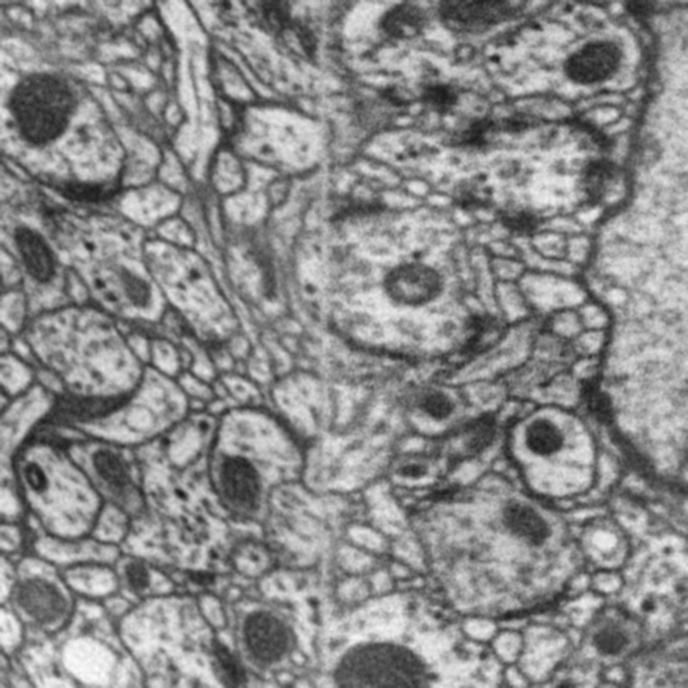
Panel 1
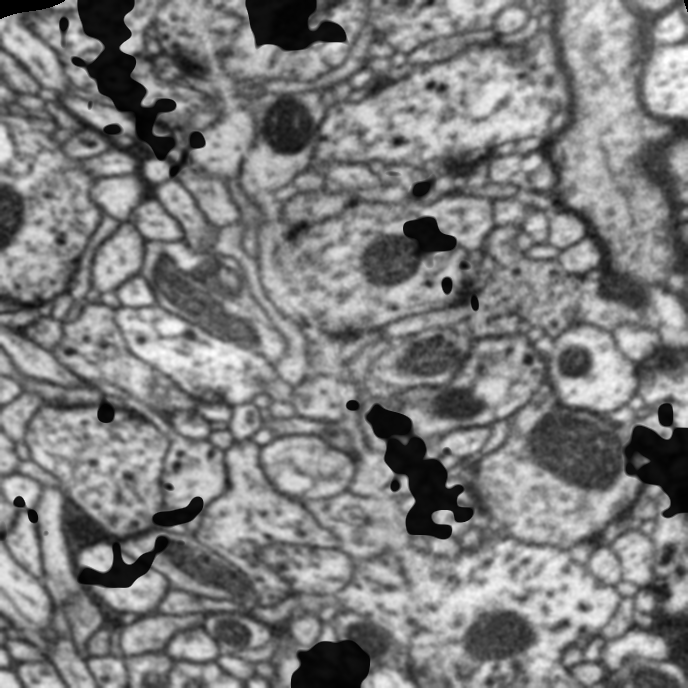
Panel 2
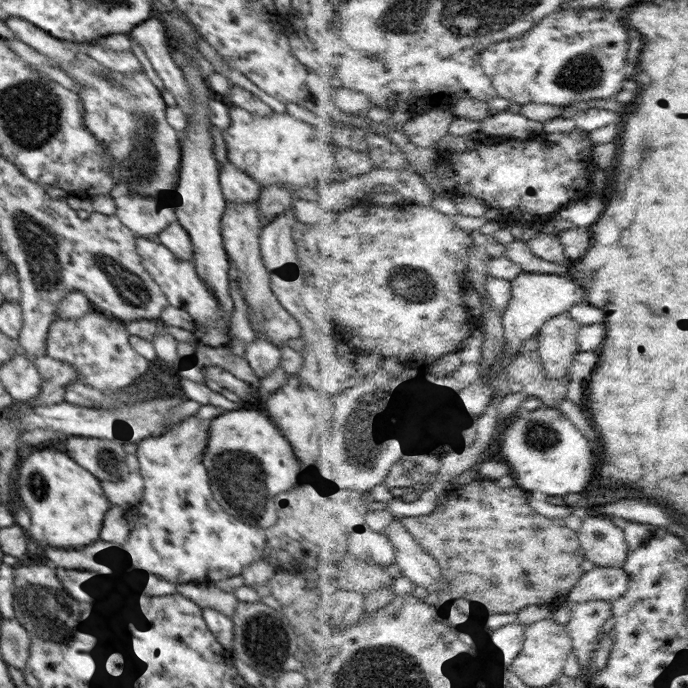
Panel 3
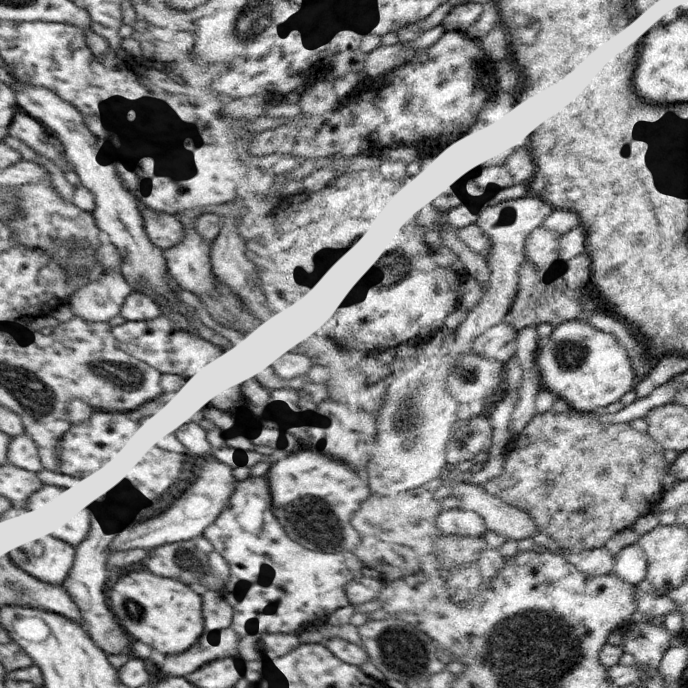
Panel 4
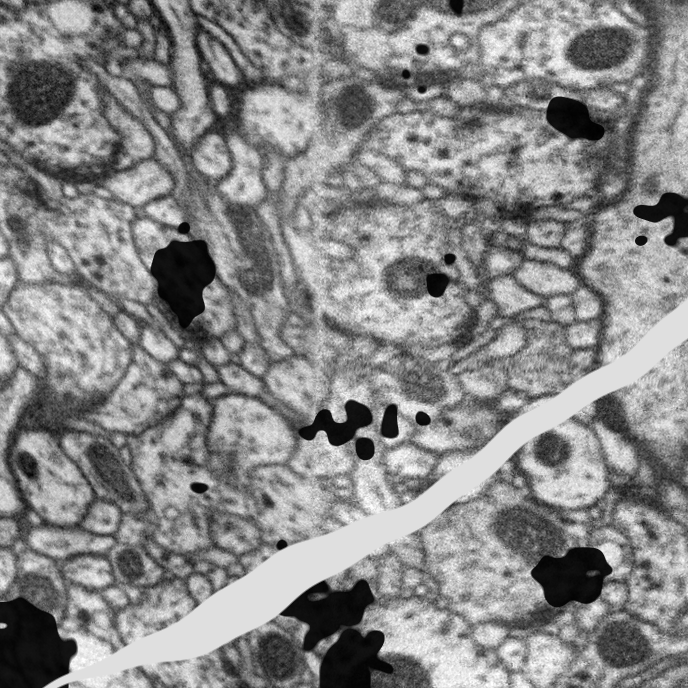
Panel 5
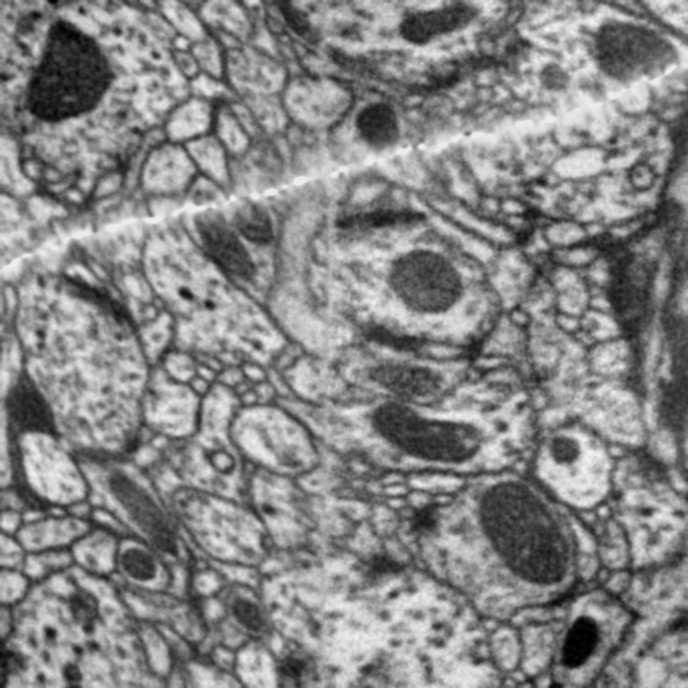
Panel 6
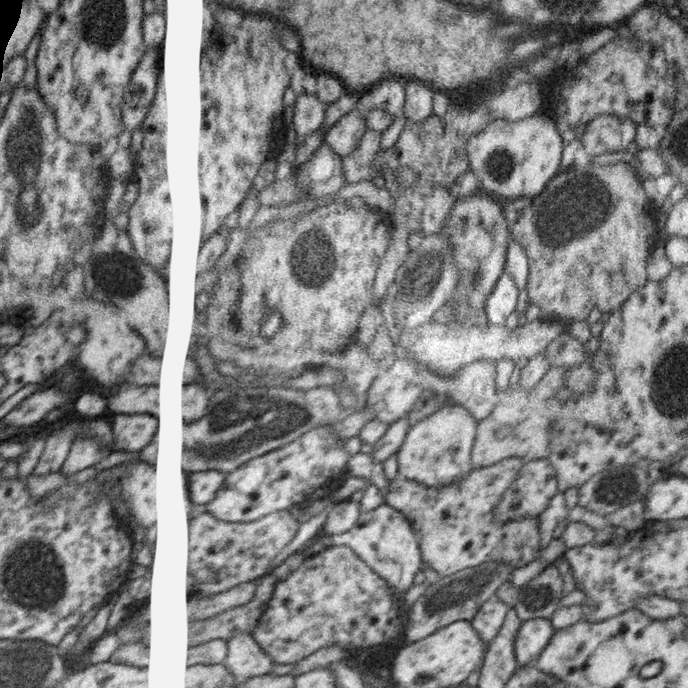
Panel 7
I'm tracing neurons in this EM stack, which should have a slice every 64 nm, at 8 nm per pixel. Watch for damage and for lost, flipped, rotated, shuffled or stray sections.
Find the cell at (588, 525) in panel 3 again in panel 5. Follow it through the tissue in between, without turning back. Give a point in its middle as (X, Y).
(614, 560)

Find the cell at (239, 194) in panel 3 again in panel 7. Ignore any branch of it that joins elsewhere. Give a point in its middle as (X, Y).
(132, 432)

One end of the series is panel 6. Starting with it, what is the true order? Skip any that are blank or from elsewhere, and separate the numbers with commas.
6, 2, 7, 5, 1, 4, 3

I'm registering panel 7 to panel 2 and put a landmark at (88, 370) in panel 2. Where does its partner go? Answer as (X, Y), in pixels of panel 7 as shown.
(242, 570)

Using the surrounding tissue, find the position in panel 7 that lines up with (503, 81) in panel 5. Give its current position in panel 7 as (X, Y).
(118, 127)

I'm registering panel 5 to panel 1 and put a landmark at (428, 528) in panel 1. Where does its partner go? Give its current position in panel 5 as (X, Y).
(434, 538)

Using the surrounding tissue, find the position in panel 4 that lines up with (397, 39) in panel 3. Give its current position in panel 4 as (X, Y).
(257, 38)

